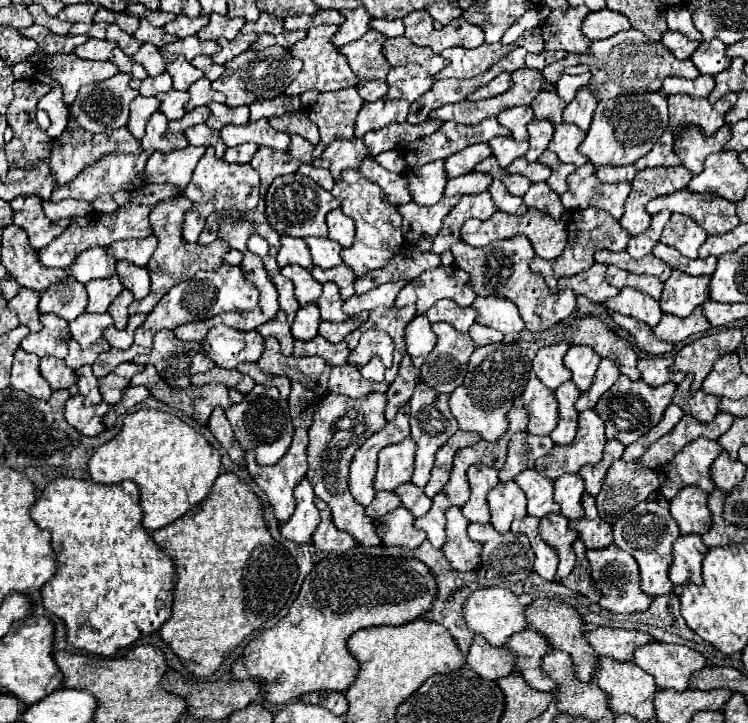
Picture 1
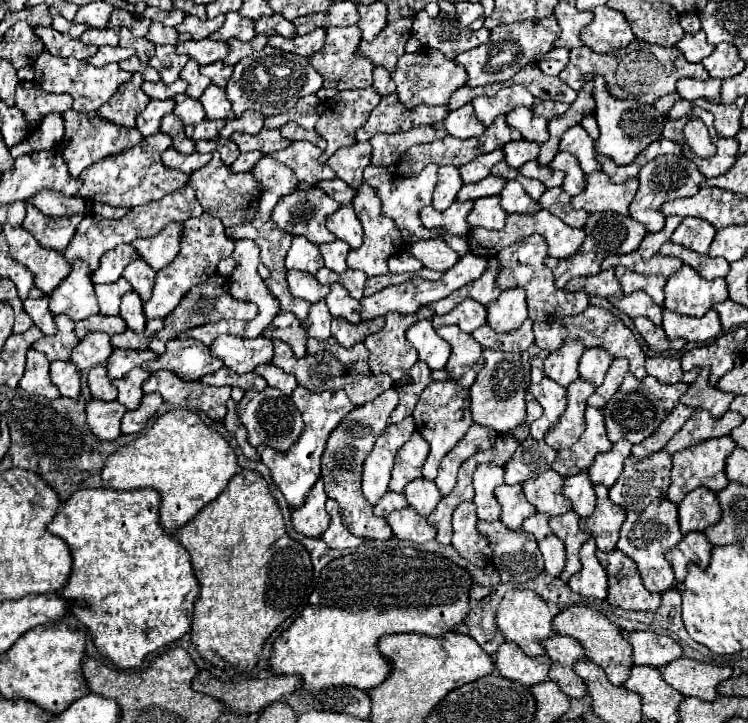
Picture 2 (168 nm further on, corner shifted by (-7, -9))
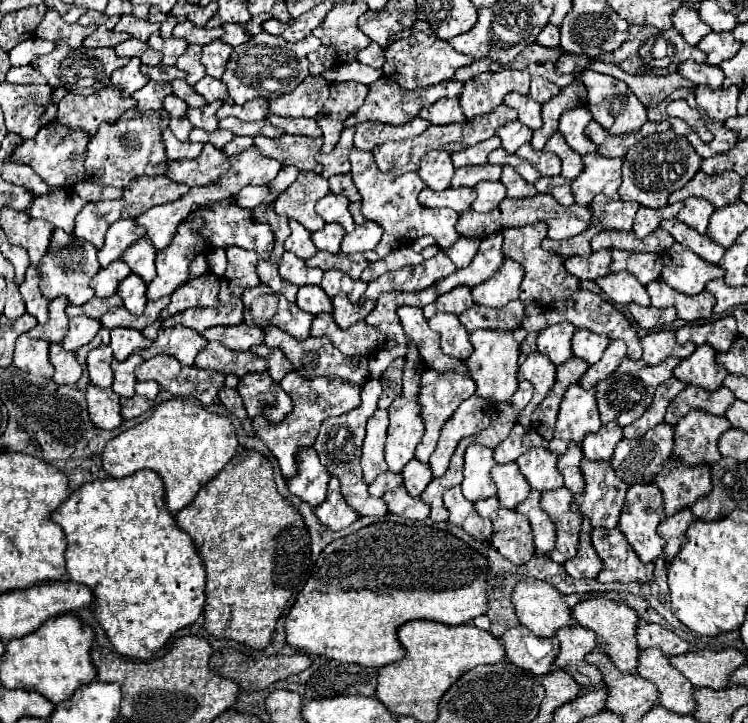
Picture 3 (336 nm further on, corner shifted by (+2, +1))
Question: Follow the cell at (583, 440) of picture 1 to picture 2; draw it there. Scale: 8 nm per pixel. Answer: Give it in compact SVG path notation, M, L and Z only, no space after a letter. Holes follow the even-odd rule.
M588 407L586 409L586 429L584 429L584 433L580 435L580 439L572 447L558 451L558 457L552 465L552 469L558 471L564 477L576 475L582 469L588 469L592 465L592 459L598 453L608 451L610 447L612 447L612 443L606 437L602 409Z

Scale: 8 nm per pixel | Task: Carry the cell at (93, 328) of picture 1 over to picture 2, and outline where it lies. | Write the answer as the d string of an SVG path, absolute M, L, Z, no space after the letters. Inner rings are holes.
M94 315L94 317L88 317L80 323L76 323L76 337L82 339L86 333L94 333L94 331L102 331L102 333L108 333L108 335L114 335L114 333L120 333L126 329L126 323L122 317L108 317L108 315Z

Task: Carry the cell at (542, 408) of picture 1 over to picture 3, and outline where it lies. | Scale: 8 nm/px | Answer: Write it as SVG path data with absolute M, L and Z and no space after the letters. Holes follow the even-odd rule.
M533 353L519 367L519 373L521 373L523 379L531 381L533 387L535 387L533 399L523 409L523 413L519 413L519 423L523 427L529 427L531 425L529 417L533 413L533 409L539 405L539 401L543 401L543 397L547 397L547 393L551 391L551 387L555 383L555 365L551 365L551 361L547 361L547 357L543 357L541 353Z

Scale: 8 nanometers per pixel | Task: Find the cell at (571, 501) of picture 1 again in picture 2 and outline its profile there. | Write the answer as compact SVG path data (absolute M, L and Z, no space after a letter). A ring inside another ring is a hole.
M586 469L564 481L564 497L572 501L572 507L580 517L588 517L594 511L596 493Z

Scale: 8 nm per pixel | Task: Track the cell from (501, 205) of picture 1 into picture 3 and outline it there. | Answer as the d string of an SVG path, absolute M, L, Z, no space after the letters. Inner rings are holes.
M505 165L503 167L503 175L501 175L501 183L507 187L507 197L513 199L525 199L525 197L535 197L537 189L527 183L513 167Z

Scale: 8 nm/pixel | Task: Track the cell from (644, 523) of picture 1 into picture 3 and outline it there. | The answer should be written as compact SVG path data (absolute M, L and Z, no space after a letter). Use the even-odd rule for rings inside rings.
M633 485L627 491L627 497L625 497L625 503L621 509L619 529L625 535L631 549L637 553L637 557L643 563L653 563L659 559L657 553L661 553L661 549L663 549L663 539L657 535L657 527L663 521L663 517L665 517L663 493L659 487L655 487L655 485Z

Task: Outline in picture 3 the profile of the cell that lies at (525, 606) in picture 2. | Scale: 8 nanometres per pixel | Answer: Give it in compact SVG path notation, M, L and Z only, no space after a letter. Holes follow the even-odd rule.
M525 577L519 585L515 585L511 603L515 603L515 615L519 617L519 623L531 629L537 637L555 637L557 629L571 625L571 609L563 601L563 595L553 585L535 577Z

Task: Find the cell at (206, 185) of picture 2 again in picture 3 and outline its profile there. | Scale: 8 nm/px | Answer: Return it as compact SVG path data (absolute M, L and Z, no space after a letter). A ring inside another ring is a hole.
M205 143L203 153L197 159L169 161L169 169L165 175L189 187L207 187L217 183L221 175L225 175L227 171L229 171L229 157L221 149L215 149L211 143Z

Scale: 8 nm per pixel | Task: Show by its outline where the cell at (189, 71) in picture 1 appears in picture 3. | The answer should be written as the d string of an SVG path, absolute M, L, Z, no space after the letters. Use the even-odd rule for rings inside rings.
M189 45L187 51L175 63L177 69L183 69L187 73L185 81L189 85L195 85L201 77L205 77L205 67L201 65L199 59L201 59L201 47L199 45Z

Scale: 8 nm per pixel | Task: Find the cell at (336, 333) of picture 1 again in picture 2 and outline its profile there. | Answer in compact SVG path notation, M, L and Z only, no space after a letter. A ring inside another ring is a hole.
M376 317L370 321L362 321L358 325L352 325L346 319L334 319L332 321L332 337L336 337L336 341L342 347L352 347L358 341L364 341L368 335L372 335L374 331L378 331L385 325L384 317Z

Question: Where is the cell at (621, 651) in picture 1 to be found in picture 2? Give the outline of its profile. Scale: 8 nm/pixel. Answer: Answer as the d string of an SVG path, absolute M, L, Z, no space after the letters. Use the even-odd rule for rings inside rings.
M634 631L628 641L634 647L636 665L652 665L662 669L674 659L682 657L680 643L666 635L656 635L650 631Z

